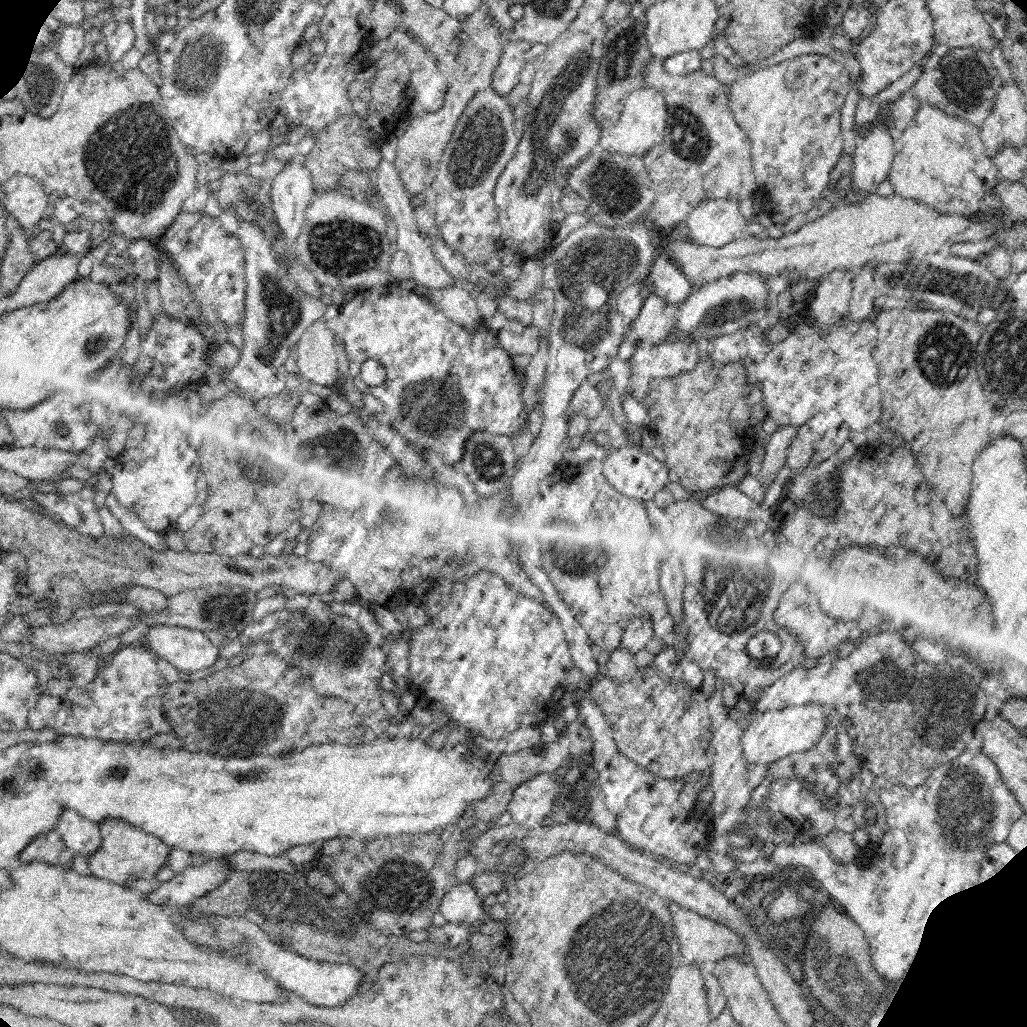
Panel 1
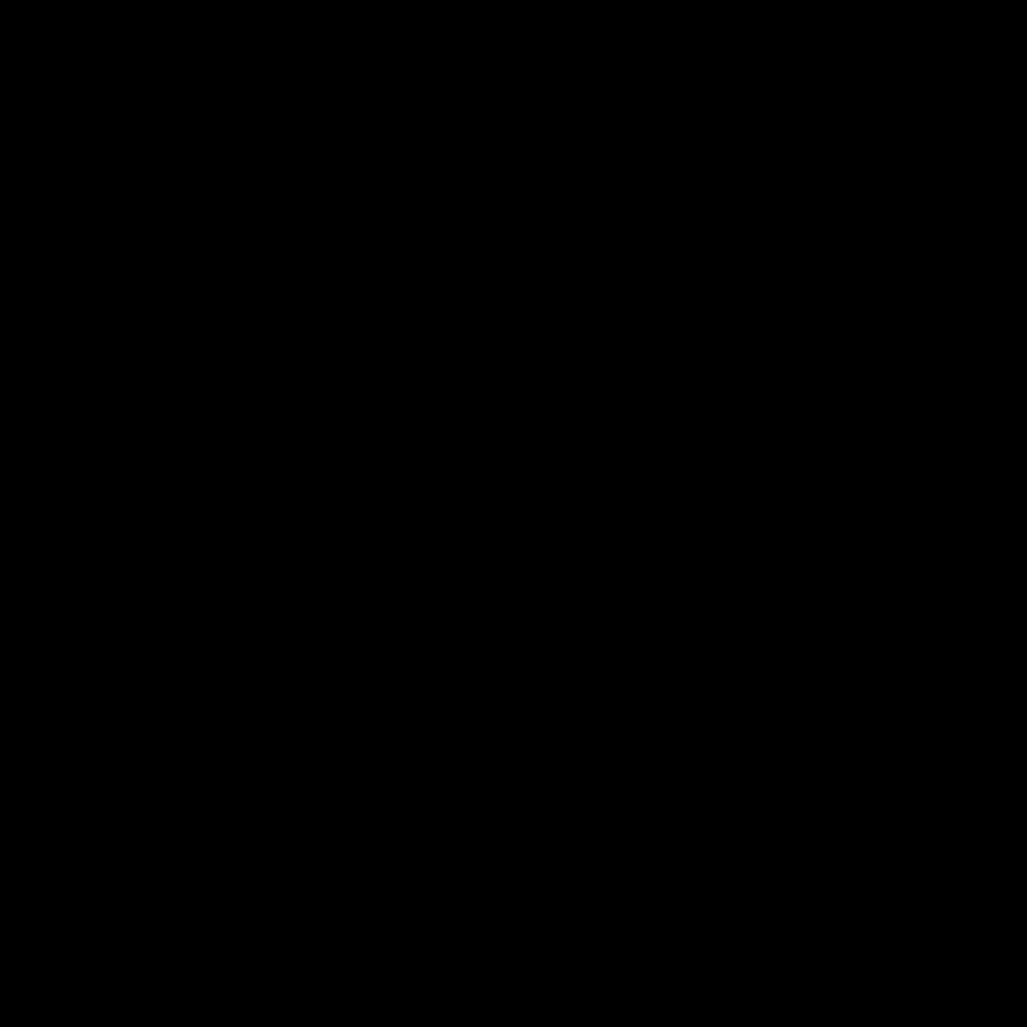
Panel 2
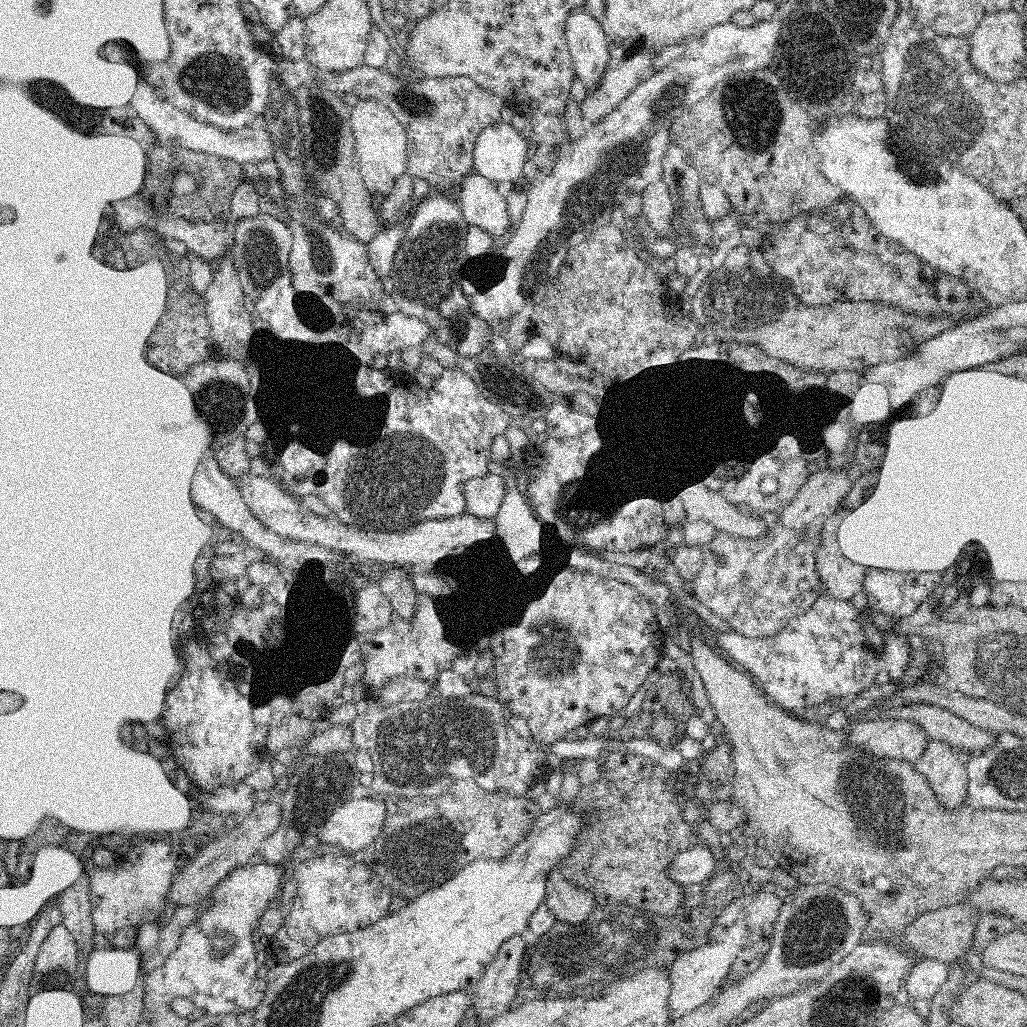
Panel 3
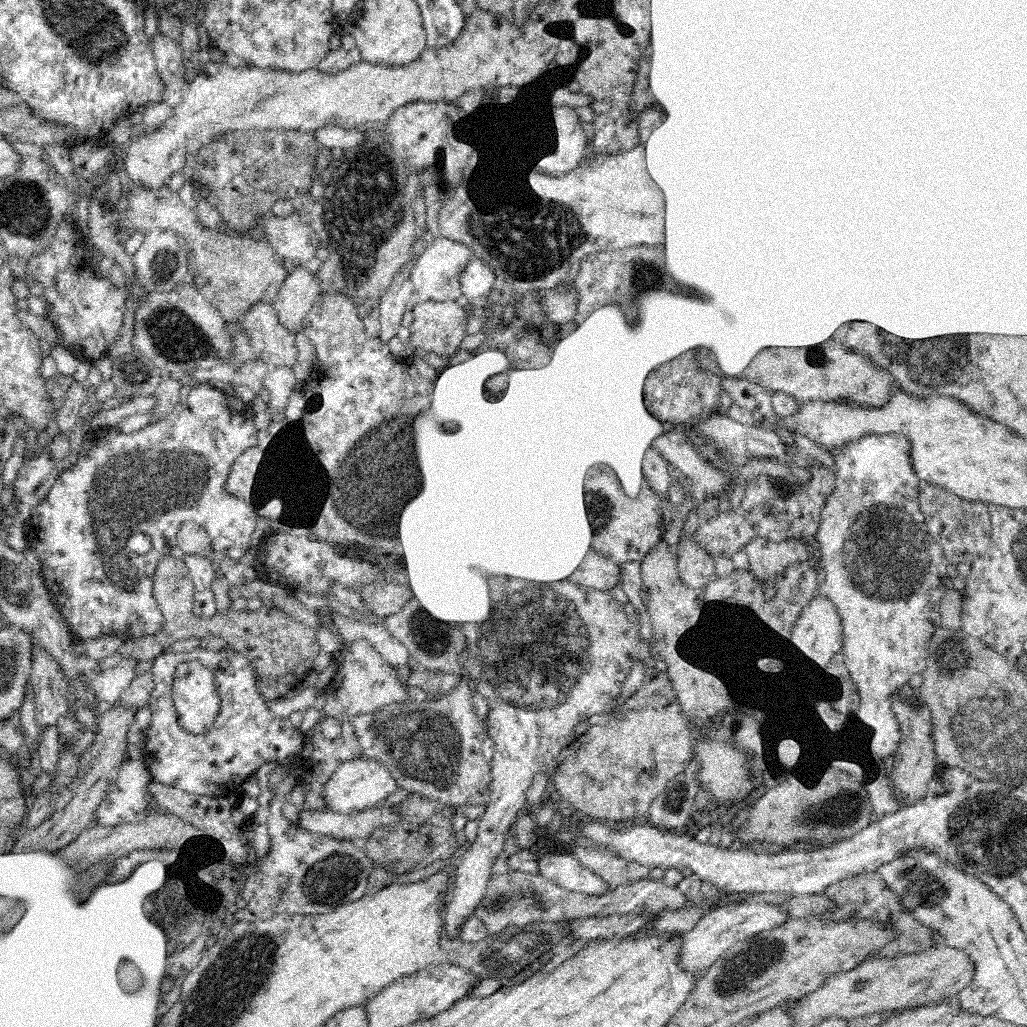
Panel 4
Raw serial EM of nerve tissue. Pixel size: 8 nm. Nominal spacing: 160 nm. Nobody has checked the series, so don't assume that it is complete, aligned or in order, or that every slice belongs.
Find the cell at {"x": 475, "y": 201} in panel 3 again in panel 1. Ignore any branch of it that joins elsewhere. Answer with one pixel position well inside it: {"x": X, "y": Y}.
{"x": 672, "y": 288}

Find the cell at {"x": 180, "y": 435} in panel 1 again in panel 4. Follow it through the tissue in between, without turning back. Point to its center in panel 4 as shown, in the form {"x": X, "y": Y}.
{"x": 248, "y": 735}

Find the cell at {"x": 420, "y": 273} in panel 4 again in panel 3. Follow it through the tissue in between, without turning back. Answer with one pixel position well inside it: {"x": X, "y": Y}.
{"x": 427, "y": 274}

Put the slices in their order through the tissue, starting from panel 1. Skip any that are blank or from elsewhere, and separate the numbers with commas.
1, 3, 4

